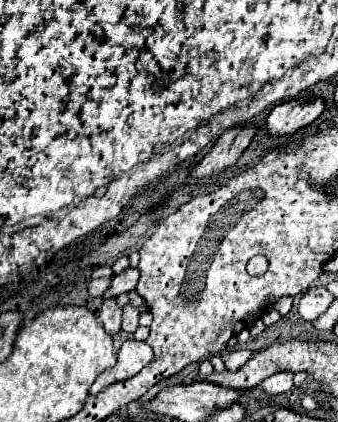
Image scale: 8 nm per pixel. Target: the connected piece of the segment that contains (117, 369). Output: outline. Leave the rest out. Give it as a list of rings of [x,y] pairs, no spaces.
[[[139,340],[123,342],[121,350],[117,352],[117,364],[111,370],[103,370],[97,376],[97,380],[91,386],[91,394],[101,392],[103,388],[107,388],[113,382],[121,382],[121,380],[127,380],[127,378],[135,376],[151,360],[153,360],[153,350],[145,342],[139,342]]]

